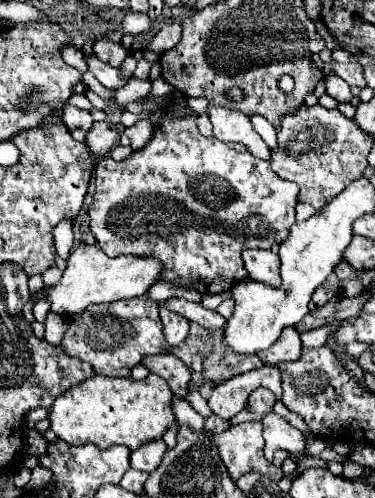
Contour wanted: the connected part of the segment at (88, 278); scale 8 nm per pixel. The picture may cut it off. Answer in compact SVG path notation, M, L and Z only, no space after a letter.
M80 244L78 248L72 250L68 268L64 270L64 276L58 286L50 290L42 290L40 296L48 296L52 304L52 312L56 314L76 314L82 312L88 304L98 304L98 302L116 302L124 298L136 298L144 296L152 284L160 280L162 262L156 258L148 256L116 256L108 258L100 246L86 246Z

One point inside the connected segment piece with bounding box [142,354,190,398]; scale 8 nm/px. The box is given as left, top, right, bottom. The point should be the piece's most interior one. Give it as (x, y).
(166, 366)

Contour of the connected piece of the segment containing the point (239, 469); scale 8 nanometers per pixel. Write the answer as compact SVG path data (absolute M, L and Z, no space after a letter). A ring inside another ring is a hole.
M242 422L230 426L226 432L216 434L214 442L232 480L238 480L242 472L250 470L258 470L260 474L270 476L274 482L278 482L284 476L284 472L278 466L264 458L262 422Z

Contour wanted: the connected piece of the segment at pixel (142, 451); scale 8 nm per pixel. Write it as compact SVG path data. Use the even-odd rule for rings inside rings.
M152 440L148 444L142 444L140 448L132 450L130 454L130 466L134 470L144 470L144 472L154 472L160 466L160 460L166 452L164 440Z

